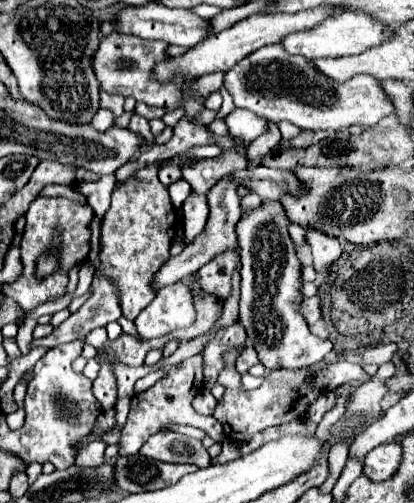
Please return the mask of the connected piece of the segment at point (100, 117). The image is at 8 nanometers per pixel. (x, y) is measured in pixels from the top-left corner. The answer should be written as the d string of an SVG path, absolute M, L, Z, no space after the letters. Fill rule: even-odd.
M98 108L98 112L94 114L94 118L92 118L92 126L96 128L96 130L100 130L100 132L104 132L106 128L110 128L112 124L114 124L114 114L110 112L110 110L104 110L104 108Z

